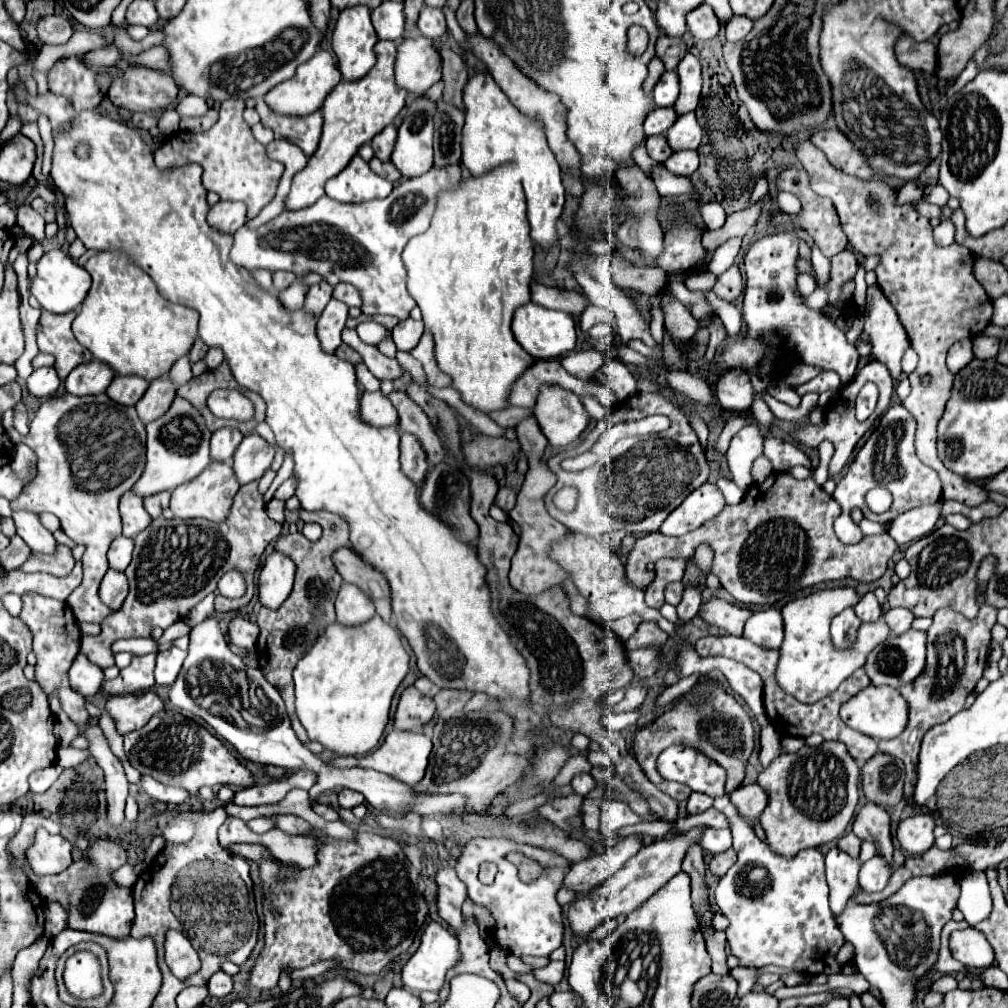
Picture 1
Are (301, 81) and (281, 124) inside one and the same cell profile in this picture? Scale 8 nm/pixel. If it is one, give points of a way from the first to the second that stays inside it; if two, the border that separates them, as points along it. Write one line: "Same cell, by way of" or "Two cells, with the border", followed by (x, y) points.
Two cells, with the border (264, 98), (264, 100), (267, 102), (267, 105), (276, 114), (290, 116), (305, 116), (321, 109)

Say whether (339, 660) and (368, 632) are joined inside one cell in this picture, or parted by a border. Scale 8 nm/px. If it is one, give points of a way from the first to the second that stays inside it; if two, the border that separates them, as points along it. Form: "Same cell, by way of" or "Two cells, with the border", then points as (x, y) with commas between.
Same cell, by way of (351, 654)

